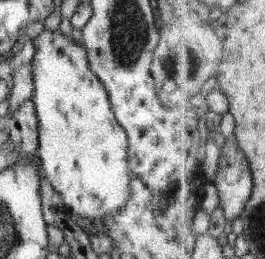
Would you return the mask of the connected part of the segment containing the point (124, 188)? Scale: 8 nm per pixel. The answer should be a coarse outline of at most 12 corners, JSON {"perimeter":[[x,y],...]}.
{"perimeter":[[34,38],[40,171],[72,216],[126,204],[127,137],[86,50]]}

